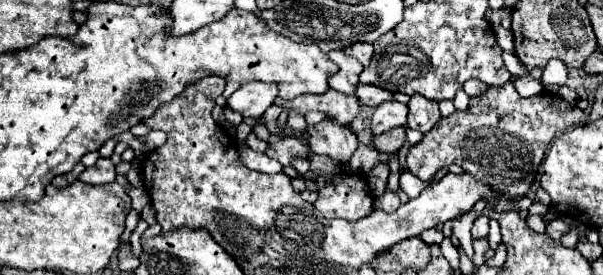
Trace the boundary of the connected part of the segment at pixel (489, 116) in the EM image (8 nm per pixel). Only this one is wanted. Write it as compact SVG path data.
M511 82L489 86L481 96L469 100L465 112L441 118L437 126L423 136L421 144L409 150L407 170L421 180L431 180L443 166L457 164L473 178L489 182L497 194L519 198L529 192L551 140L571 128L573 122L579 124L581 118L585 118L583 110L571 106L559 94L541 92L523 98Z

